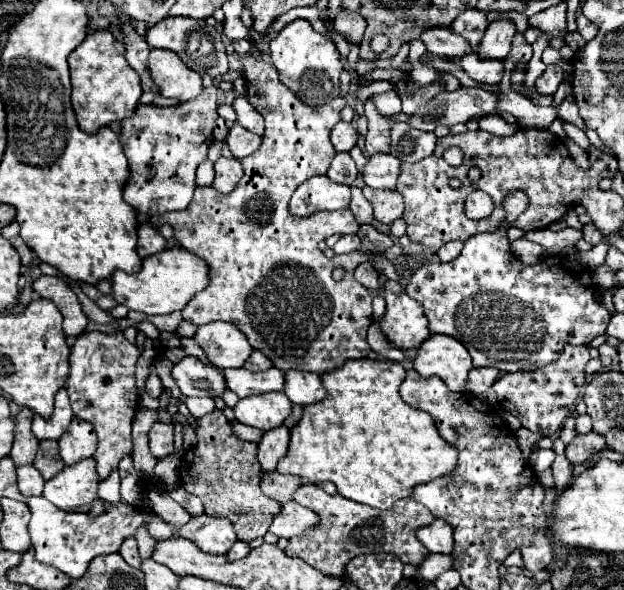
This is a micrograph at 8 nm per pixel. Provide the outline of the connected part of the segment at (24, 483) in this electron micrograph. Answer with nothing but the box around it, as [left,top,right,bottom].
[17,464,45,496]

